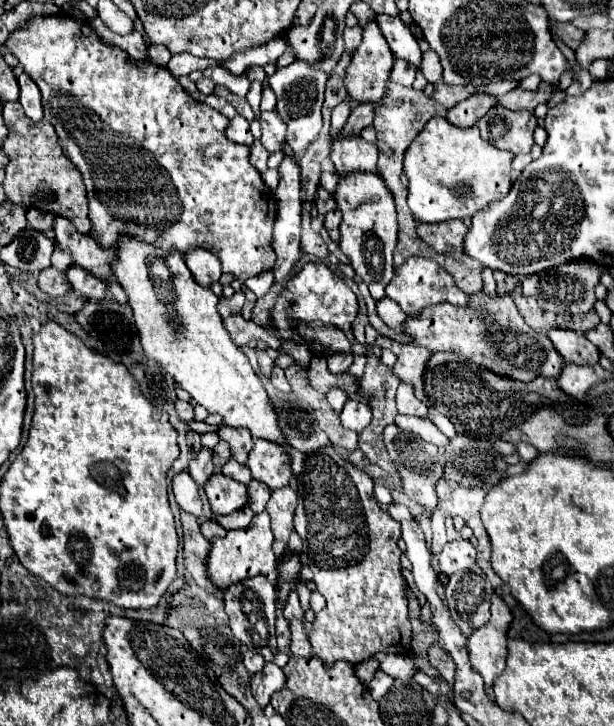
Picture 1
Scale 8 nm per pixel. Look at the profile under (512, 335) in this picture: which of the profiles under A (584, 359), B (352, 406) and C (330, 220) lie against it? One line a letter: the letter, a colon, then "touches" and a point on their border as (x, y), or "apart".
A: touches (554, 349)
B: apart
C: apart

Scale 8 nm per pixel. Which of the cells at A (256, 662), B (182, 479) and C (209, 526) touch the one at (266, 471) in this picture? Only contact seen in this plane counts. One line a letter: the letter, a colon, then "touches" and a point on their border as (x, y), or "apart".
A: apart
B: apart
C: apart

